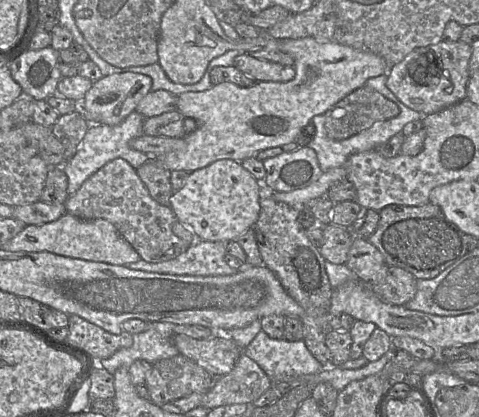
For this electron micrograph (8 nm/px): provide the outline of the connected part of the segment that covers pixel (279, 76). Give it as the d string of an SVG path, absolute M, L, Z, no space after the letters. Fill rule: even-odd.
M240 52L234 58L233 65L256 82L287 82L295 76L293 66L260 60L250 56L247 52Z

